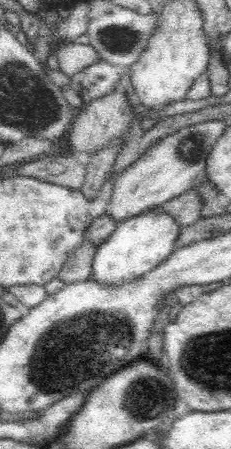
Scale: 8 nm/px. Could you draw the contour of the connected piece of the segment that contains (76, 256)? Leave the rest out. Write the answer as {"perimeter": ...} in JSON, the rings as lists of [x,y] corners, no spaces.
{"perimeter":[[[84,239],[82,245],[70,253],[70,257],[62,265],[60,273],[56,275],[56,279],[64,281],[64,285],[88,281],[90,273],[92,273],[92,261],[94,261],[96,251],[98,251],[98,247],[90,239]]]}

